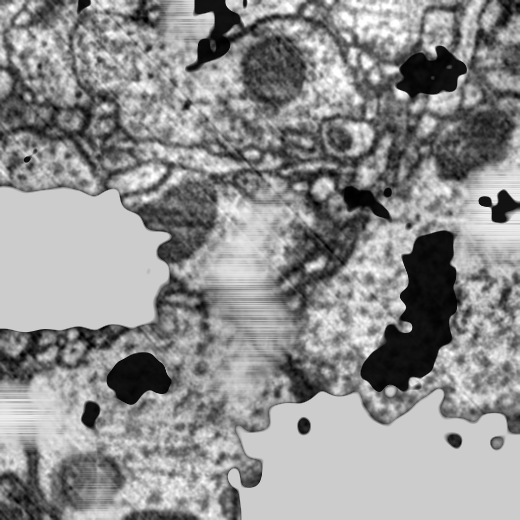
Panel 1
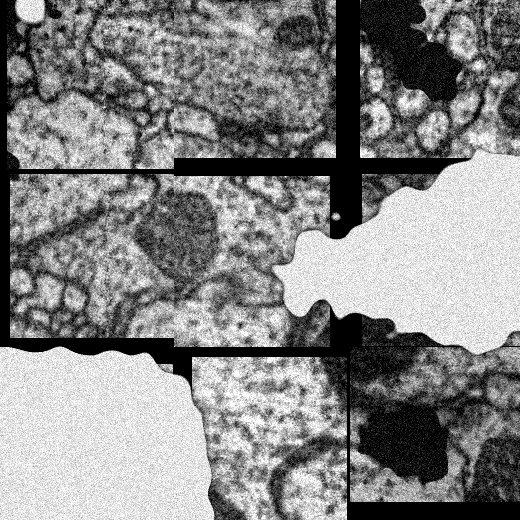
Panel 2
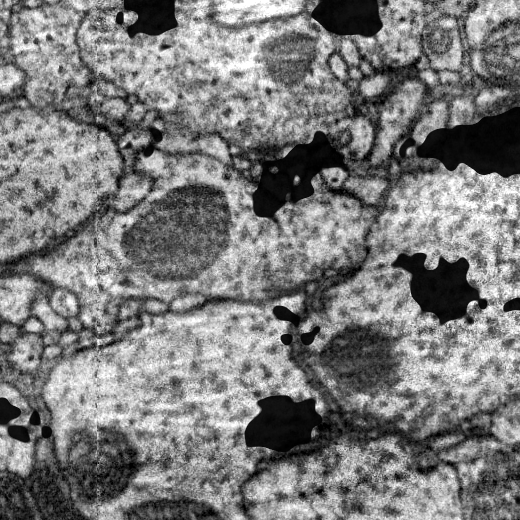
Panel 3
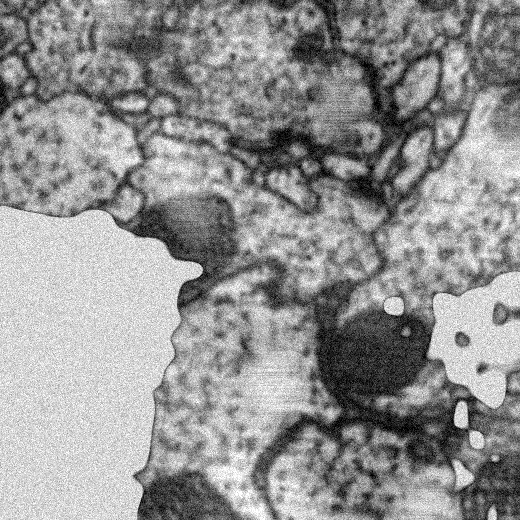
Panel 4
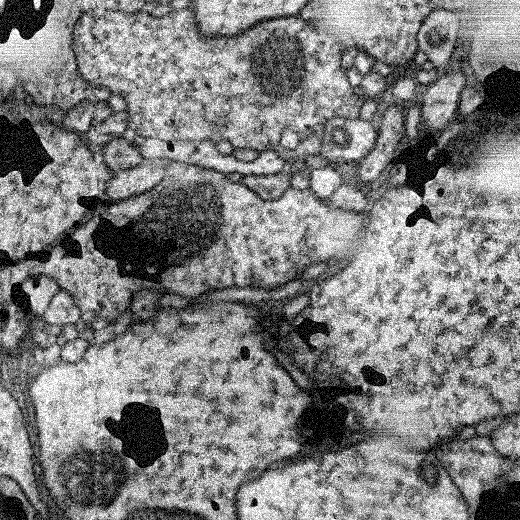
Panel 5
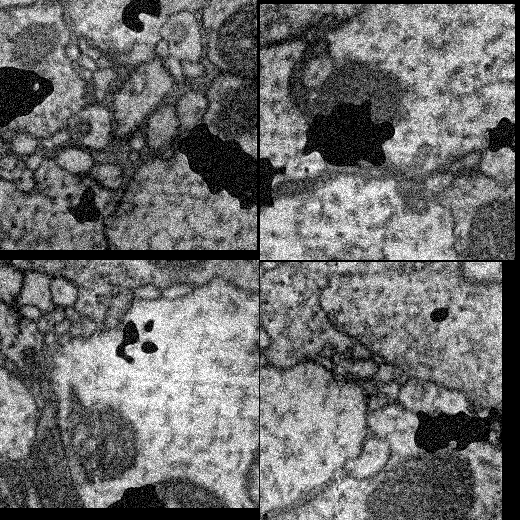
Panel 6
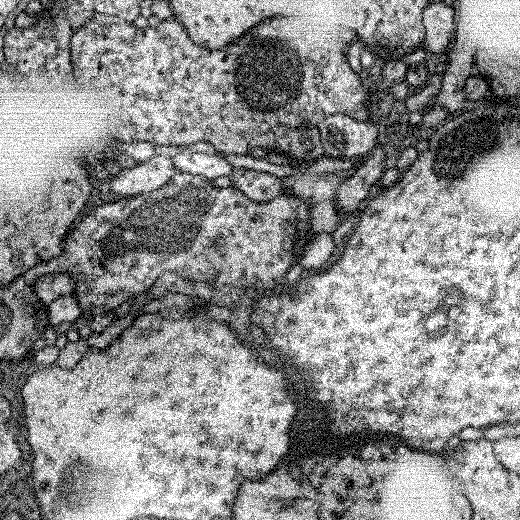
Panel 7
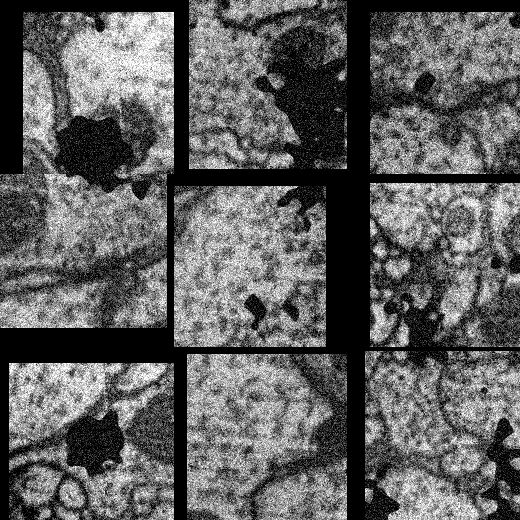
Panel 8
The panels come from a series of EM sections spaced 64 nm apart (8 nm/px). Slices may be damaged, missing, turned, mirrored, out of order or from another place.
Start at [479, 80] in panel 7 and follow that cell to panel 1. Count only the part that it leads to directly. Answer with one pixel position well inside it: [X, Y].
[473, 92]

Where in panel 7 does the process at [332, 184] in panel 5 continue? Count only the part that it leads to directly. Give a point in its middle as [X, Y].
[323, 191]

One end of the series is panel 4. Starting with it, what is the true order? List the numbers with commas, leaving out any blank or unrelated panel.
4, 2, 6, 3, 8, 5, 1, 7

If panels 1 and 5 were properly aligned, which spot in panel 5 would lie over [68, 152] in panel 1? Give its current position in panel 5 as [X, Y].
[68, 152]

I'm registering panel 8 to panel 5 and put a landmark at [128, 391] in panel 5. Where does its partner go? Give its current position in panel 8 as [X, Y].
[151, 56]

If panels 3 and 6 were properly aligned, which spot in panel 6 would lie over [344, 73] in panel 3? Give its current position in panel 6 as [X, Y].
[80, 63]

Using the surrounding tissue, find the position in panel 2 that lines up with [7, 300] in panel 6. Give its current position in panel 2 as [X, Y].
[19, 304]

